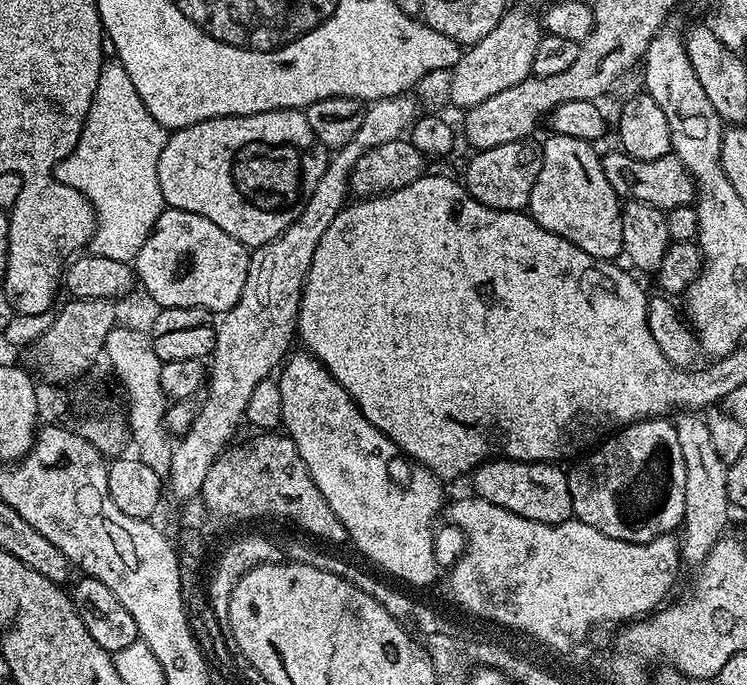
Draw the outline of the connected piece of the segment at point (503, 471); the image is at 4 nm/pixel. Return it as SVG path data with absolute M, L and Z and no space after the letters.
M493 458L472 469L471 491L486 502L494 502L494 506L502 506L502 510L510 510L510 514L518 514L518 518L543 524L561 524L573 519L573 514L568 472L560 467L556 462Z

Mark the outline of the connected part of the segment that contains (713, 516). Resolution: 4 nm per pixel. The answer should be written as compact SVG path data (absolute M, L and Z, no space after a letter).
M680 414L674 420L678 442L682 446L682 458L686 462L686 510L682 525L682 556L693 566L703 564L710 550L725 535L730 505L726 494L728 465L714 450L707 419L700 414Z

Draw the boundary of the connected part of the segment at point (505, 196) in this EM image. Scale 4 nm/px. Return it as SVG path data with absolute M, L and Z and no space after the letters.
M531 139L506 142L506 146L482 148L464 168L462 183L468 193L482 206L490 206L499 212L524 212L530 202L530 190L538 182L538 170L542 170L542 148Z

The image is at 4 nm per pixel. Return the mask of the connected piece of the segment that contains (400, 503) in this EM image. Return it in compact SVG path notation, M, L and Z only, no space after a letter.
M307 350L299 351L293 351L285 359L278 372L280 389L282 390L282 428L287 436L292 439L294 446L298 446L298 454L302 454L302 462L306 462L306 470L310 470L310 478L314 478L314 486L318 486L322 498L326 498L330 510L334 510L334 514L338 514L338 522L342 522L342 526L346 526L350 544L353 544L370 563L377 564L381 568L381 570L379 569L381 573L389 572L390 575L397 576L398 579L405 580L406 583L413 584L416 588L424 588L427 584L434 583L436 580L436 552L432 549L432 523L435 522L439 512L441 515L446 504L444 492L440 489L442 487L441 481L429 468L423 468L420 464L409 460L393 440L386 438L386 434L379 432L360 413L358 406L352 401L351 394L332 377L330 370L326 370L326 366L319 358Z

